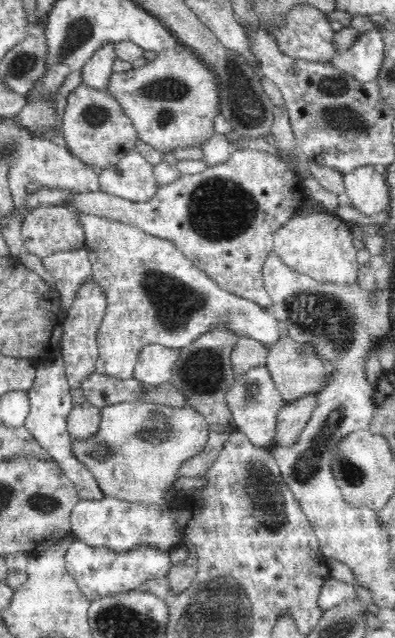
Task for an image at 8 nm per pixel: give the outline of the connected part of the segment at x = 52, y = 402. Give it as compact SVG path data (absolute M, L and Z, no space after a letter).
M54 351L52 360L36 367L34 384L27 393L29 394L30 410L23 424L26 430L33 434L38 444L53 456L53 460L60 465L68 479L75 485L81 500L102 500L104 494L99 483L95 480L90 469L86 468L86 465L74 455L72 445L70 445L72 437L67 429L67 422L68 414L75 403L72 402L70 385L67 381L65 364L60 351Z

